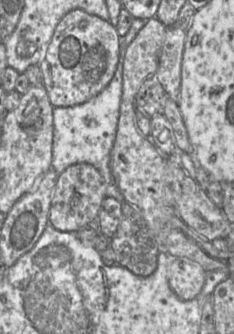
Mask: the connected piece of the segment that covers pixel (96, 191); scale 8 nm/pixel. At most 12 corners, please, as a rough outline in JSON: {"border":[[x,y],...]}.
{"border":[[89,163],[58,174],[48,223],[76,233],[98,217],[106,183]]}

